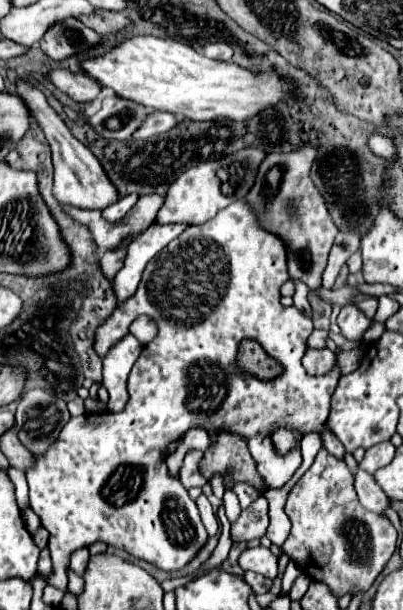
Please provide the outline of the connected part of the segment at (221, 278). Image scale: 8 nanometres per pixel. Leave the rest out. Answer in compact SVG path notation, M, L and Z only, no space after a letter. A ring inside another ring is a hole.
M231 203L219 211L215 219L203 225L189 225L155 259L151 259L143 271L137 293L123 303L123 307L117 305L111 319L103 323L101 331L97 331L95 349L101 357L105 357L109 347L129 333L129 325L139 315L149 315L157 323L157 337L153 343L145 345L145 351L141 351L139 361L129 373L129 401L125 409L121 413L111 413L111 417L103 417L101 413L71 417L55 443L51 443L45 453L33 455L33 465L25 471L31 509L39 515L41 527L49 531L49 551L53 559L53 575L49 577L49 585L65 591L69 555L75 549L89 547L95 541L123 547L137 559L145 559L165 571L181 569L197 555L207 541L207 531L201 523L195 501L189 497L185 487L179 487L179 479L169 473L165 463L167 447L179 441L191 427L249 437L251 455L269 489L281 489L301 467L299 449L283 457L271 451L271 439L267 439L267 435L275 431L275 427L283 427L283 423L295 423L295 427L303 433L313 429L321 431L323 447L343 459L345 447L323 427L329 415L331 393L339 381L339 367L335 365L323 377L311 377L303 369L301 359L305 353L305 341L313 331L313 323L295 307L283 307L279 303L279 287L289 279L285 259L287 255L283 241L259 227L259 221L247 203ZM243 339L257 341L271 359L283 365L283 373L271 381L261 381L255 375L241 371L237 367L237 349Z

